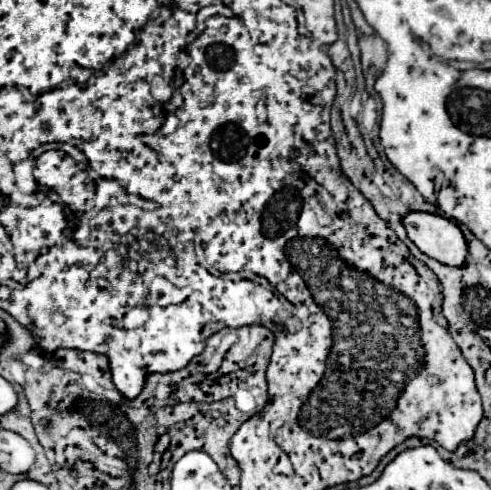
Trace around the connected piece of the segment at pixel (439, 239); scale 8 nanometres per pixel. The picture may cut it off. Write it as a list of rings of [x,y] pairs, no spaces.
[[[409,212],[403,218],[409,240],[429,258],[447,266],[461,266],[467,256],[467,244],[459,226],[443,216],[429,212]]]

